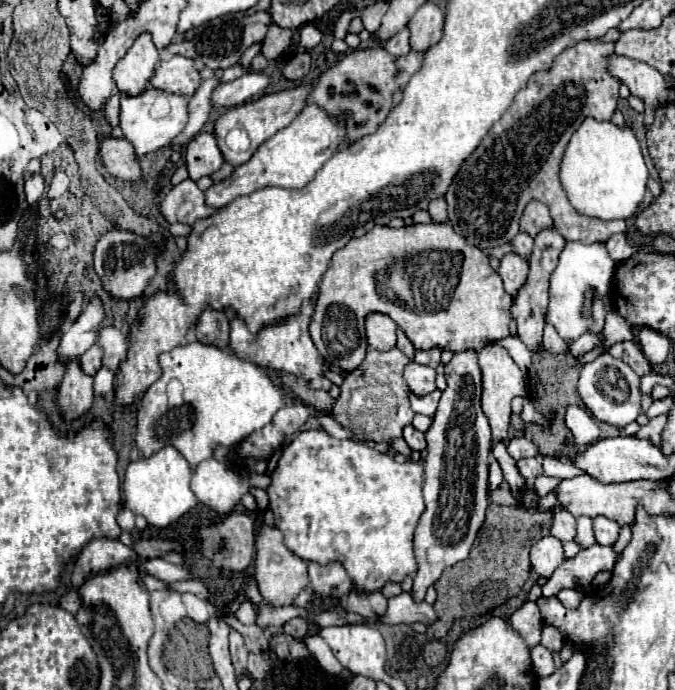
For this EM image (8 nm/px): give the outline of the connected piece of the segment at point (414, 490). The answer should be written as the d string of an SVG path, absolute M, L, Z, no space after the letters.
M324 430L296 434L282 450L268 488L274 522L284 534L284 544L304 560L342 562L360 592L376 592L386 582L402 582L404 576L416 572L414 528L424 512L422 464L422 458L414 464L396 464L384 452L360 446L354 440L336 440Z

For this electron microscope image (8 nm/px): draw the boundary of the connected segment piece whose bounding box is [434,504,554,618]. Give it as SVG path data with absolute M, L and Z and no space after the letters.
M490 504L486 512L486 522L480 528L470 556L450 568L446 568L440 580L434 584L438 598L434 608L438 616L450 614L454 618L474 618L482 616L496 606L504 604L508 598L516 596L530 574L528 552L532 544L550 534L554 510L528 510L528 508L512 508Z

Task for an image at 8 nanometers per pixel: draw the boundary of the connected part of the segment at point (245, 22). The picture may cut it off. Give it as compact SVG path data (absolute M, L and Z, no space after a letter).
M256 12L256 14L234 18L234 20L220 20L216 24L206 26L202 32L194 34L190 40L180 38L180 40L174 40L172 44L176 44L176 54L202 60L202 64L206 64L212 70L226 70L240 60L246 48L264 40L270 24L272 24L272 18L268 12Z

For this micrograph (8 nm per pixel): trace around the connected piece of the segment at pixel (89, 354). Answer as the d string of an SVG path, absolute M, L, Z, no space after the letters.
M94 344L92 348L88 348L82 354L82 358L80 358L80 366L82 366L82 370L86 374L94 376L100 370L100 366L102 366L102 348L98 344Z

